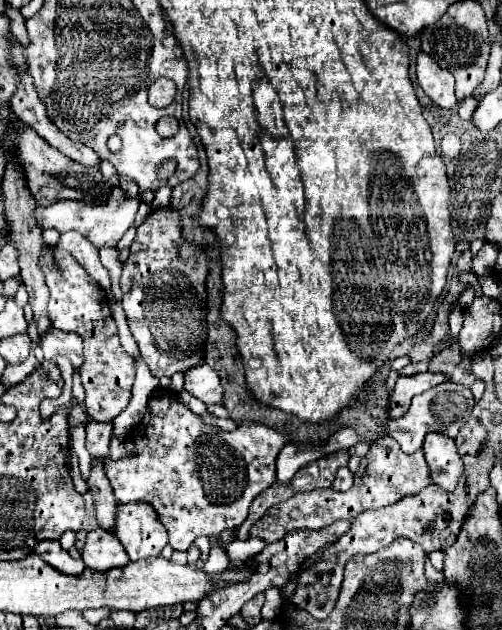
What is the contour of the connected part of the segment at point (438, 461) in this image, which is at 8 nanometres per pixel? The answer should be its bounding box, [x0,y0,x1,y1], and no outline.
[423,433,463,491]

